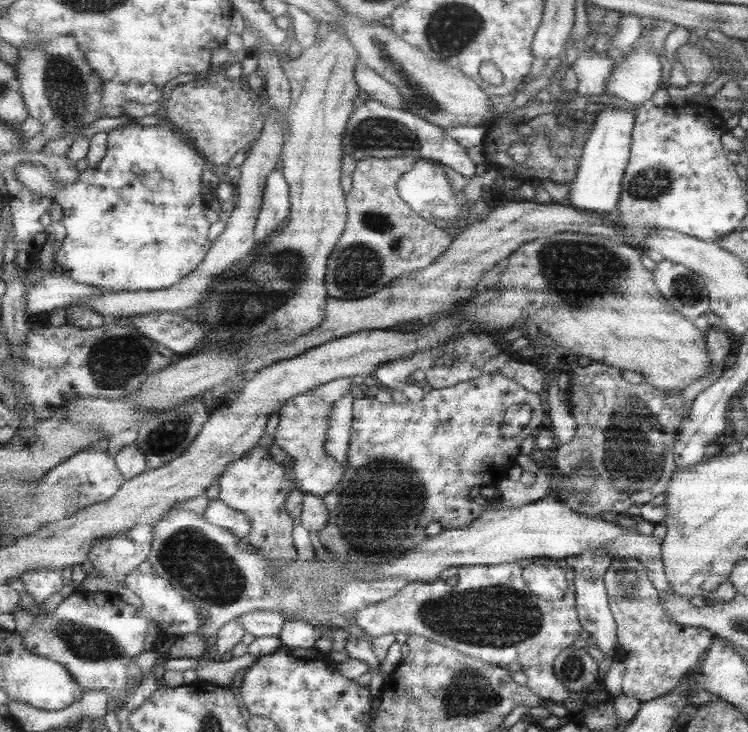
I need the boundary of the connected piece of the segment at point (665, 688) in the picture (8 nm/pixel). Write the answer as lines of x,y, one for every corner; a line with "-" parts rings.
635,558
614,559
603,574
609,607
617,626
615,658
624,664
621,692
640,702
662,697
676,687
699,662
701,655
713,645
714,635
704,628
684,627
672,622
659,601
659,592
648,578
647,570

